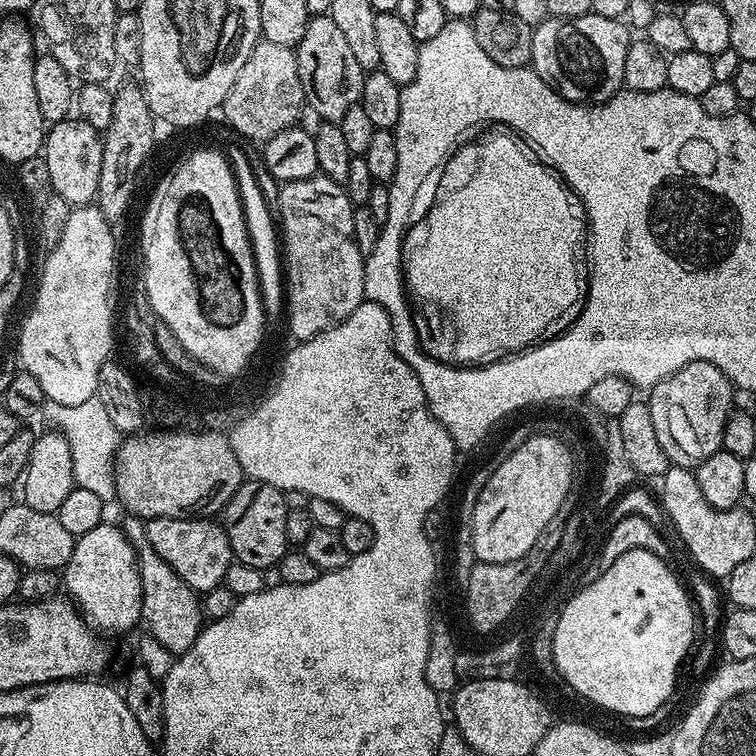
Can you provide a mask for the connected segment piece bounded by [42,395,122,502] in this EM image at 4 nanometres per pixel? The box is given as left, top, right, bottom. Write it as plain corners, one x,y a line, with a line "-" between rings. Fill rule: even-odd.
92,396
86,402
78,402
78,406
62,406
61,404
45,403
42,413
43,419
53,424
53,429
68,441
76,487
90,490
98,494
105,502
111,501
116,494
116,478
114,465
116,450
122,440
118,435
114,422
110,422
110,414
106,414
106,406
102,406
100,397

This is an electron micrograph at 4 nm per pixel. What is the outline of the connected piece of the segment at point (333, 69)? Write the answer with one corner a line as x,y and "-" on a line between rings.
331,15
312,16
306,26
306,34
302,34
302,42
294,51
306,103
314,106
324,121
338,122
350,106
360,103
366,73
362,66
358,66
342,29
333,22

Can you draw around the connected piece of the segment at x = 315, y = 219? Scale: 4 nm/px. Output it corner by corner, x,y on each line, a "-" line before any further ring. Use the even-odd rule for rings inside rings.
317,174
310,178
284,184
280,192
278,224
282,229
282,260
286,265
286,316
288,328
297,341
342,323
366,297
364,294
364,257
355,240
354,205
345,192
345,185
335,184
329,176

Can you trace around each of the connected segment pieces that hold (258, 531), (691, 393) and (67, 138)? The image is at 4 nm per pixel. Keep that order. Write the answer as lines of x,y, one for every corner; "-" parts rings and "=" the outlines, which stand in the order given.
251,478
245,479
222,510
224,533
230,538
233,557
239,563
261,570
279,565
281,558
290,551
286,538
289,511
281,489
=
705,360
690,362
653,386
649,395
652,397
647,397
646,403
663,455
669,461
695,466
710,458
710,454
721,451
726,422
734,411
732,392
734,385
728,376
=
69,118
60,120
47,129
42,155
50,170
53,193
66,198
73,206
88,206
96,199
98,182
102,178
104,142
101,133
85,120

